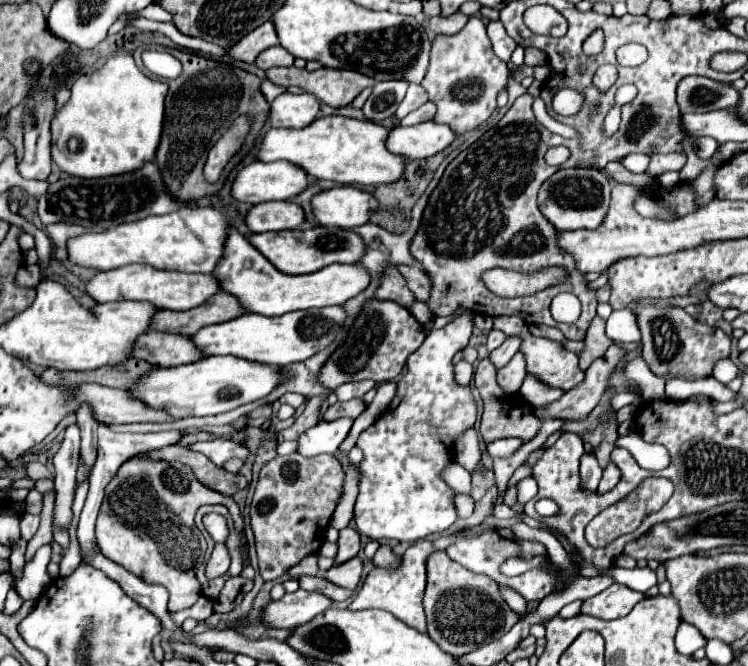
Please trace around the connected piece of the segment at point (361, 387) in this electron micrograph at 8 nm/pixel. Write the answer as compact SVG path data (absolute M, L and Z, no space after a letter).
M362 380L362 382L348 382L336 388L334 392L338 394L338 400L352 400L352 398L362 398L368 390L372 390L376 384L372 380Z

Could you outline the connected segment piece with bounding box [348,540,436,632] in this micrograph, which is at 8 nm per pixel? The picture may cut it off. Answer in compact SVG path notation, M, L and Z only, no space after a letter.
M420 540L414 546L406 550L402 556L402 562L398 568L374 568L364 584L362 590L356 594L356 598L350 602L350 610L368 610L368 608L380 608L390 614L394 614L404 624L412 626L418 632L426 632L426 614L423 607L423 597L426 588L426 560L428 556L436 552L432 540Z

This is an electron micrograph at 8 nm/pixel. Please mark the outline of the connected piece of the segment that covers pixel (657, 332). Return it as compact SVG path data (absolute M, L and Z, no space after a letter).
M636 306L638 326L642 332L644 362L650 366L656 376L672 376L684 380L702 380L708 378L718 360L730 358L730 336L720 328L710 328L704 322L694 320L684 308L654 308L654 306Z

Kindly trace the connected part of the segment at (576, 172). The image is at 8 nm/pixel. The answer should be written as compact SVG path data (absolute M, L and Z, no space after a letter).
M568 168L558 170L550 176L538 194L540 212L558 228L558 230L592 230L604 222L610 204L612 182L604 176L604 172L594 168Z

